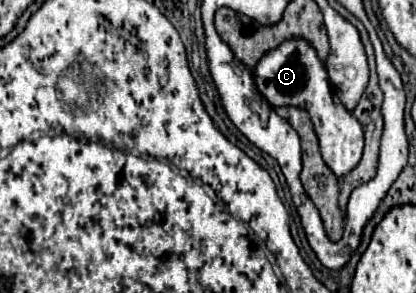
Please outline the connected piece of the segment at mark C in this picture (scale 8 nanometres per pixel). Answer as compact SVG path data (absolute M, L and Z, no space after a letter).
M289 39L277 49L269 51L255 67L253 77L259 93L269 101L271 107L307 109L315 135L319 139L319 149L325 159L325 165L337 175L337 179L357 167L363 151L363 129L353 117L353 113L349 113L341 103L335 103L327 71L319 61L315 49L307 45L307 41Z

